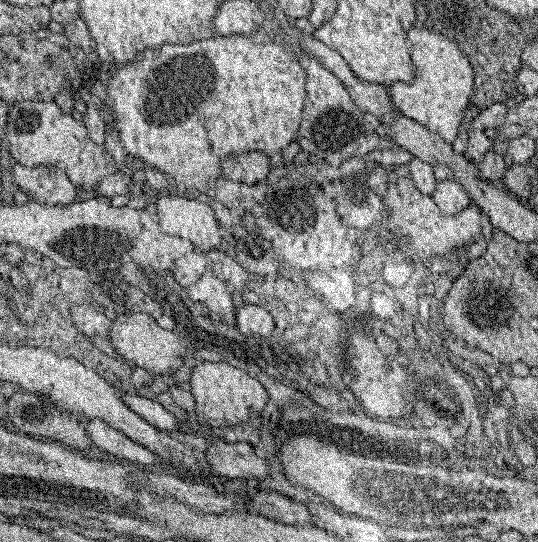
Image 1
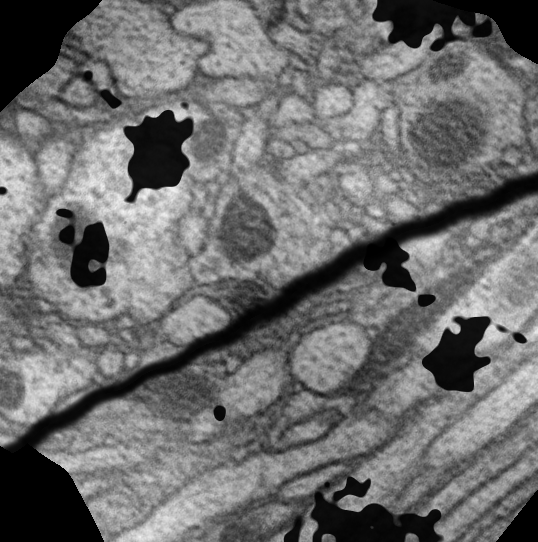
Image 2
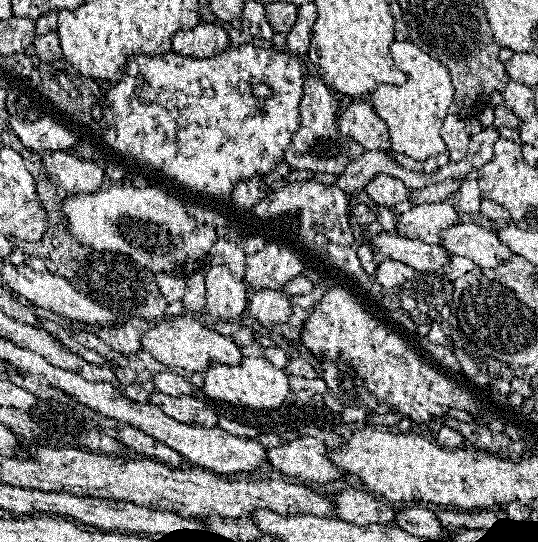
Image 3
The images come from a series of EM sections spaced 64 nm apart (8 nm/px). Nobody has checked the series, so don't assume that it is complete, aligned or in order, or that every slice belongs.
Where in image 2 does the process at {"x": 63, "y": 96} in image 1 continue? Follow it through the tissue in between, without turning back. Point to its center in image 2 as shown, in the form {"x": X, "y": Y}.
{"x": 23, "y": 343}

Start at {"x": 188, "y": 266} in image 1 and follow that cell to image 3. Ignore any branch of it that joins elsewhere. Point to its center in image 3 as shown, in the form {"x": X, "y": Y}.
{"x": 222, "y": 253}

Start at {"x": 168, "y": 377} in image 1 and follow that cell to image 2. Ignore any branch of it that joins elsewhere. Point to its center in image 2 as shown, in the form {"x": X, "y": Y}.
{"x": 275, "y": 433}

